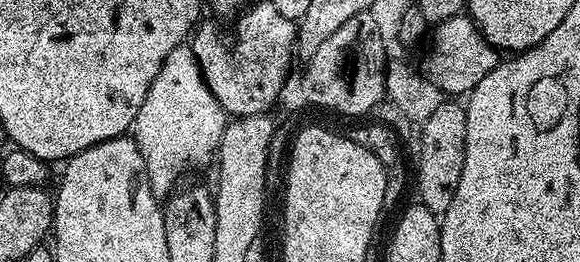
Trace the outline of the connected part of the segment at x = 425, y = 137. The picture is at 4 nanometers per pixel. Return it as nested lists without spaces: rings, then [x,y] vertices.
[[[444,100],[420,128],[421,159],[417,162],[417,194],[421,198],[418,199],[420,205],[440,216],[447,212],[447,208],[451,208],[451,200],[455,200],[455,188],[459,188],[459,176],[463,176],[463,156],[467,144],[464,105],[457,100]]]

